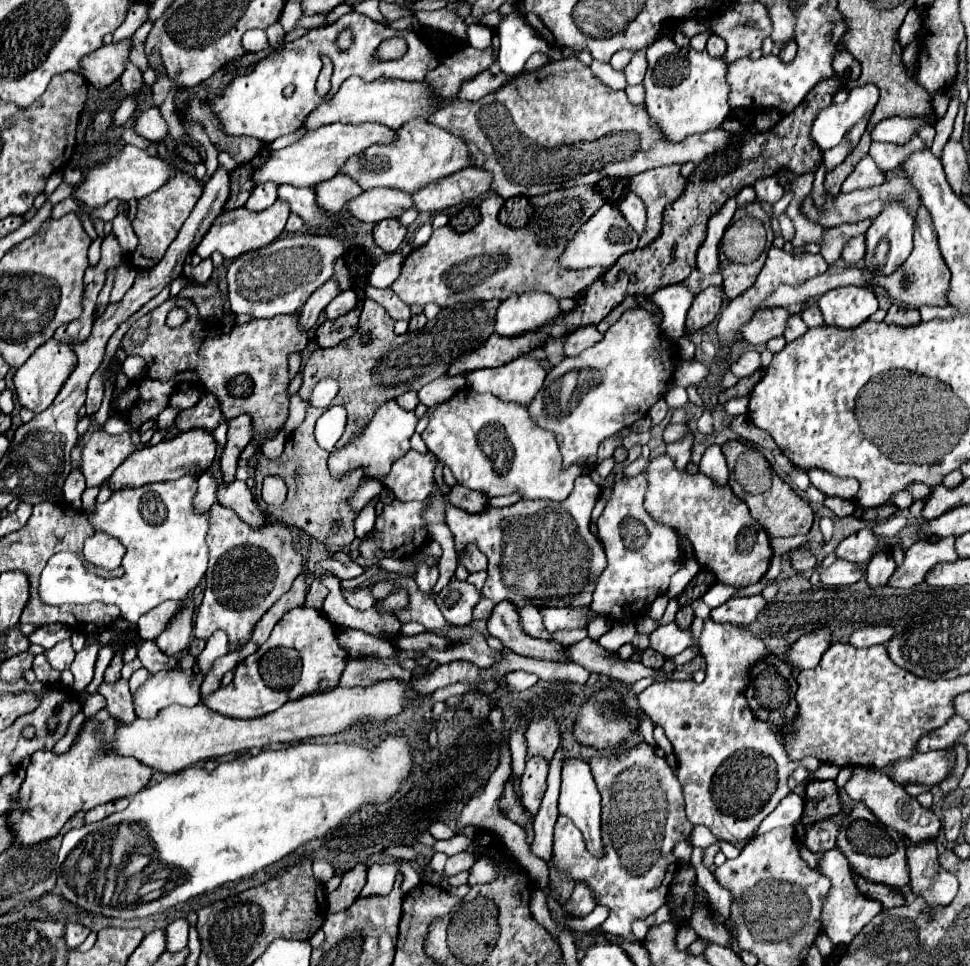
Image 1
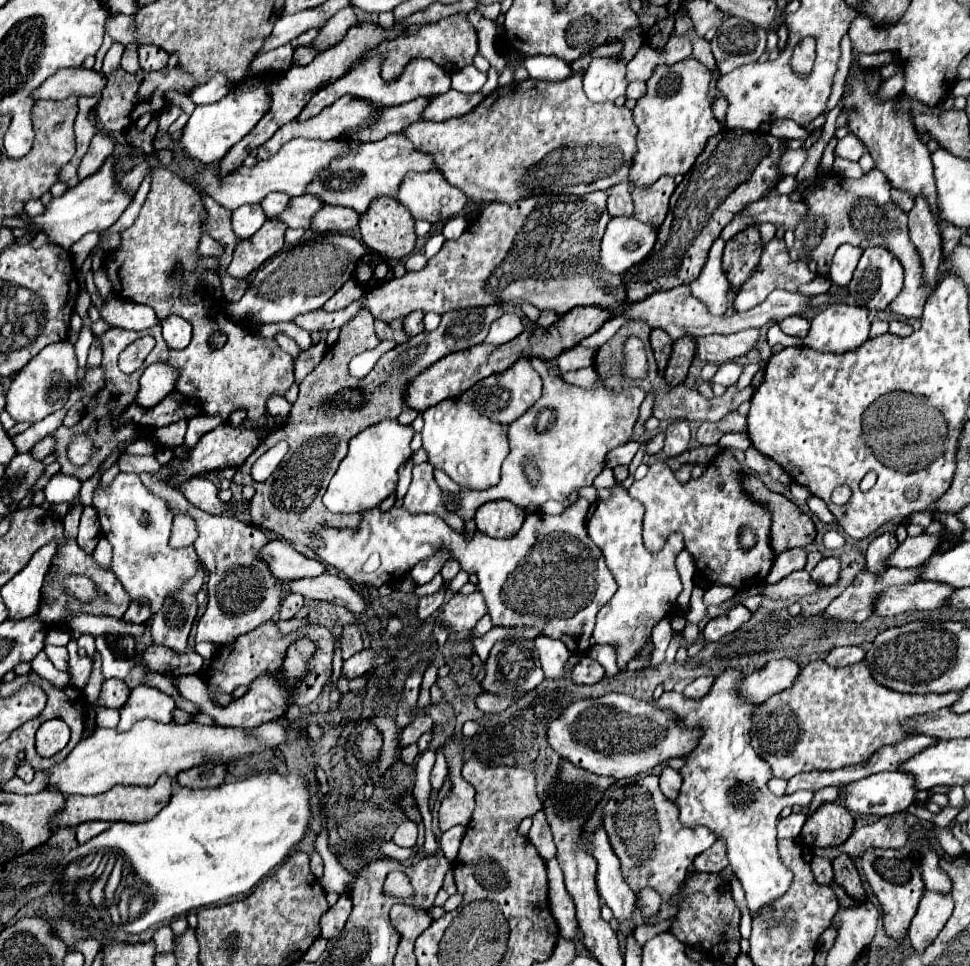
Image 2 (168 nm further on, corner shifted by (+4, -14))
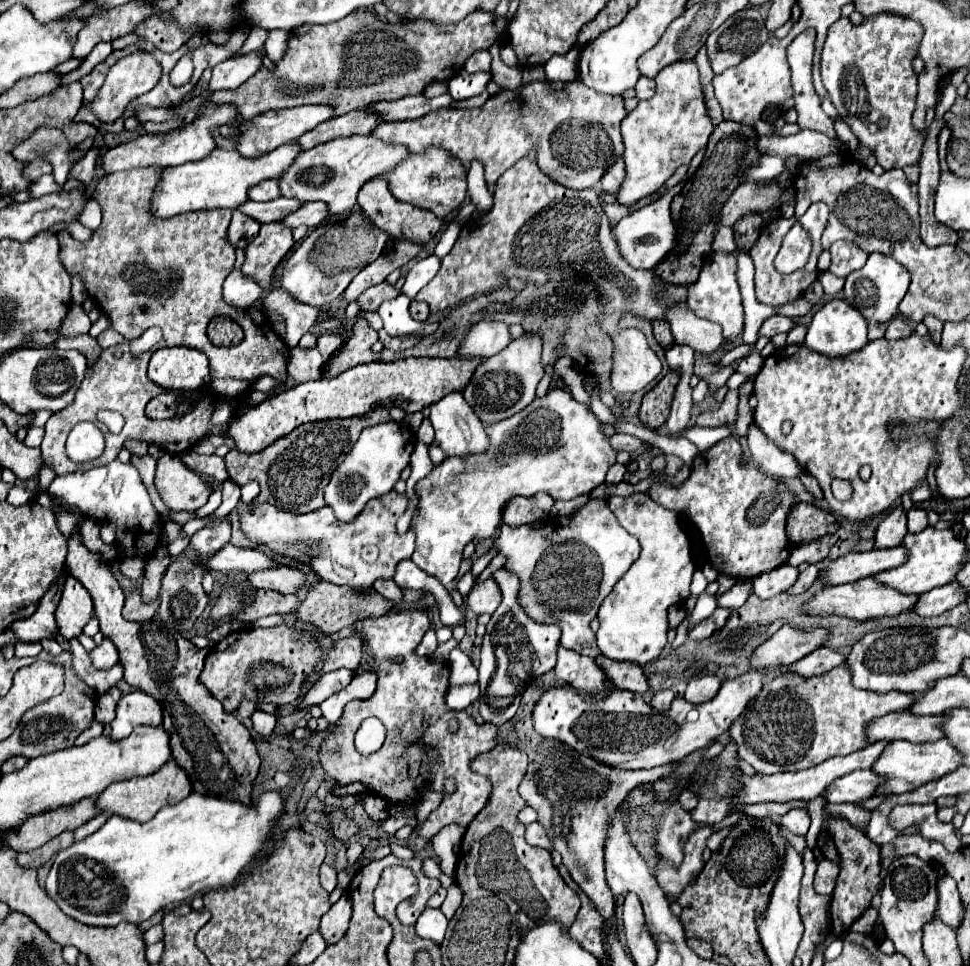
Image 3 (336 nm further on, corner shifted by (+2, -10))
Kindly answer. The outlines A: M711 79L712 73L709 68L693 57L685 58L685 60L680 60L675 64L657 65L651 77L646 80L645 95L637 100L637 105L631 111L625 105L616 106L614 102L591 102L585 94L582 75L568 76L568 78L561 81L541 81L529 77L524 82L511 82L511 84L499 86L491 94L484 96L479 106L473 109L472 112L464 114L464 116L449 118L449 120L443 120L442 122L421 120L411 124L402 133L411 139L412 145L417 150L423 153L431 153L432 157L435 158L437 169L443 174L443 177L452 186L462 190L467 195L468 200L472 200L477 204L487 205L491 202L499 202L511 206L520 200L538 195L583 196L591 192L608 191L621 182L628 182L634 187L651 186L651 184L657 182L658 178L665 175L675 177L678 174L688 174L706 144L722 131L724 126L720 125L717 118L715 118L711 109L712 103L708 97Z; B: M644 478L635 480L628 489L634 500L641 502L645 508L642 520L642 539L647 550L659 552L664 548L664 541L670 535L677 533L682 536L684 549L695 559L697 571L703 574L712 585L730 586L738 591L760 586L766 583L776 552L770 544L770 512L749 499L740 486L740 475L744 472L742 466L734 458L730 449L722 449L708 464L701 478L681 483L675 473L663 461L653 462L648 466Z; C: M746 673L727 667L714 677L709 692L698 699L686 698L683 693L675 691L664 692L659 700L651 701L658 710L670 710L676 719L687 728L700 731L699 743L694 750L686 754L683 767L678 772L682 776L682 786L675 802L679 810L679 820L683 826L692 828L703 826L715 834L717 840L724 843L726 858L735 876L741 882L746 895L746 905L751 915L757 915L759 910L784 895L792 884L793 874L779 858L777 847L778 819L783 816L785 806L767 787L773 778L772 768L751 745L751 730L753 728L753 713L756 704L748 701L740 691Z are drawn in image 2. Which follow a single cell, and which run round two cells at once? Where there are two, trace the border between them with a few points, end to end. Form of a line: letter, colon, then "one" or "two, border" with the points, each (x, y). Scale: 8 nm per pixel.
A: two, border (632, 111), (637, 131), (635, 136), (636, 147), (628, 172), (628, 181)
B: one
C: one

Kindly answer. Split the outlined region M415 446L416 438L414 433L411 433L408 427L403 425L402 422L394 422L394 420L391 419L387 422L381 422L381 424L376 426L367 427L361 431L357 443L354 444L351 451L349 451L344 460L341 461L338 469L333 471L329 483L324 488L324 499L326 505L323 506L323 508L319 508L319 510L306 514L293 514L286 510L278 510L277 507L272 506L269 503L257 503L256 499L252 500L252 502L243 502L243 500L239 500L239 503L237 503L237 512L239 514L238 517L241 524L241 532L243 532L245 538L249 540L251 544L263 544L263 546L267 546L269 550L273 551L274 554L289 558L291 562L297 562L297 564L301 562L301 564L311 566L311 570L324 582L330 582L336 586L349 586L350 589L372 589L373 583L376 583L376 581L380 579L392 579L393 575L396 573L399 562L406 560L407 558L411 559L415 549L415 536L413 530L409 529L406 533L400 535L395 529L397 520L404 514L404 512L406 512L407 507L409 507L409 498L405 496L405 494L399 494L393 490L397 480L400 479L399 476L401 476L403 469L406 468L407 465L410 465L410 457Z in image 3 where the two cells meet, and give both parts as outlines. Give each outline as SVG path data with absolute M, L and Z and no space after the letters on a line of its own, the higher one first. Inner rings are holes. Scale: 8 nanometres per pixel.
M388 420L387 422L381 422L376 426L370 426L361 431L357 443L354 444L351 451L347 453L344 460L341 461L336 471L333 471L329 483L324 488L325 504L333 509L334 517L341 522L352 522L353 519L357 519L358 515L365 509L367 503L374 498L383 496L391 492L394 488L401 472L410 465L410 457L416 446L416 438L414 433L409 431L408 427L402 424L402 422L394 422L394 420Z
M393 489L374 498L365 506L357 519L341 522L334 517L330 506L306 514L293 514L278 510L269 503L237 503L241 532L251 544L263 544L276 555L311 566L311 570L324 582L350 589L372 589L380 579L392 579L402 560L411 559L415 549L415 536L409 529L403 535L395 529L397 520L409 507L409 498Z

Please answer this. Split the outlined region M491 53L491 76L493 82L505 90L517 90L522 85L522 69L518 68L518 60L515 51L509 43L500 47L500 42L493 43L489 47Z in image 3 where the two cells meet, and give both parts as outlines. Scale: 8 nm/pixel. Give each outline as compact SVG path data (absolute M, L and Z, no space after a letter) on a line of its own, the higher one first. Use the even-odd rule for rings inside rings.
M500 42L493 43L489 47L489 53L491 53L492 64L491 64L491 76L493 82L496 82L498 86L505 90L517 90L522 85L522 69L506 66L501 60L499 55Z
M509 43L504 47L500 47L499 55L501 56L501 60L506 66L516 67L518 68L518 60L515 51L510 47Z

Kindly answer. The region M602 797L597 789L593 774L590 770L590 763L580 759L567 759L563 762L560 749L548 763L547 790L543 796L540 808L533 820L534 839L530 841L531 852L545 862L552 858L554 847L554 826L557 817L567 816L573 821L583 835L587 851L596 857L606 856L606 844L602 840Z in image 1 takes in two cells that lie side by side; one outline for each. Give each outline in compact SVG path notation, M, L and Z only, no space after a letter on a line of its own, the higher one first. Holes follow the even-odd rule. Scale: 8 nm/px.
M558 749L548 763L547 790L535 818L532 818L534 839L530 841L530 851L545 862L549 862L553 856L554 826L557 817L560 816L558 799L562 781L562 763L561 751Z
M567 759L562 763L562 781L558 799L558 812L573 821L583 835L587 851L596 857L606 856L606 844L602 840L602 797L597 789L590 763L580 759Z

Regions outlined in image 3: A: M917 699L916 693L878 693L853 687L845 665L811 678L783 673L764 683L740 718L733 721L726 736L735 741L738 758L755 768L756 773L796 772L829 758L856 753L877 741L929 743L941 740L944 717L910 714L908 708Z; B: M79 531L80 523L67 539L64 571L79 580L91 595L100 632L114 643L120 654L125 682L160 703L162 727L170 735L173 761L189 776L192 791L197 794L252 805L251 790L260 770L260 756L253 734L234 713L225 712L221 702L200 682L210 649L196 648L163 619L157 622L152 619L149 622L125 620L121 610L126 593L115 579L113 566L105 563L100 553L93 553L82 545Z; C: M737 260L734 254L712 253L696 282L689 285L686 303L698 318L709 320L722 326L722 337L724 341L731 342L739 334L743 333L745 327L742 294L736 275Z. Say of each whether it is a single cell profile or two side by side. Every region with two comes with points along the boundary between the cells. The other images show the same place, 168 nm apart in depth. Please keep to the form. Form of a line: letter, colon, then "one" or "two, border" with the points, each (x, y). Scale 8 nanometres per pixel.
A: two, border (907, 711), (897, 710), (874, 717), (865, 727), (865, 736), (869, 744)
B: one
C: one

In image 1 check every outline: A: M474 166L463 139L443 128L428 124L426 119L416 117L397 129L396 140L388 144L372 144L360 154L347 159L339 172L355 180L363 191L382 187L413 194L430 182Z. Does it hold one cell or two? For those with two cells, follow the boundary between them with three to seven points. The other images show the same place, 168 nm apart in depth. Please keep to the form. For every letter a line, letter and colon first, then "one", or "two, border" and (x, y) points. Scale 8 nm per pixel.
A: one

